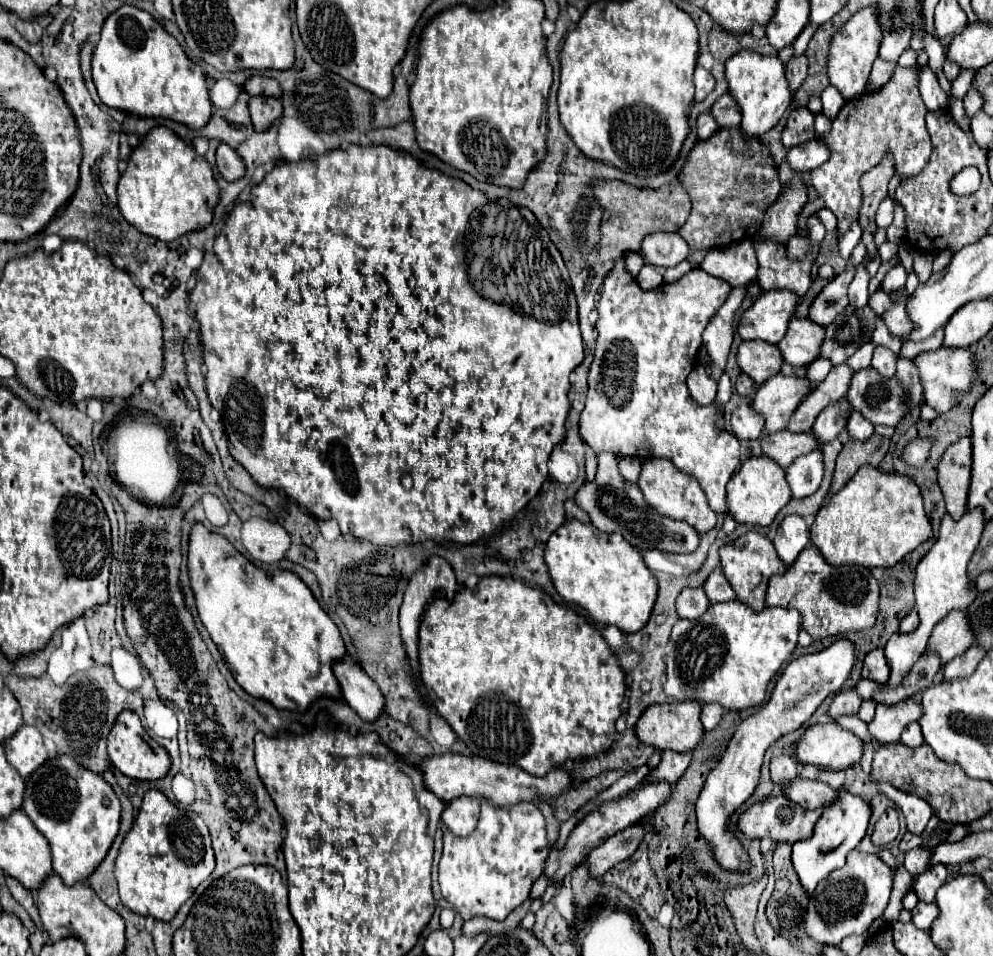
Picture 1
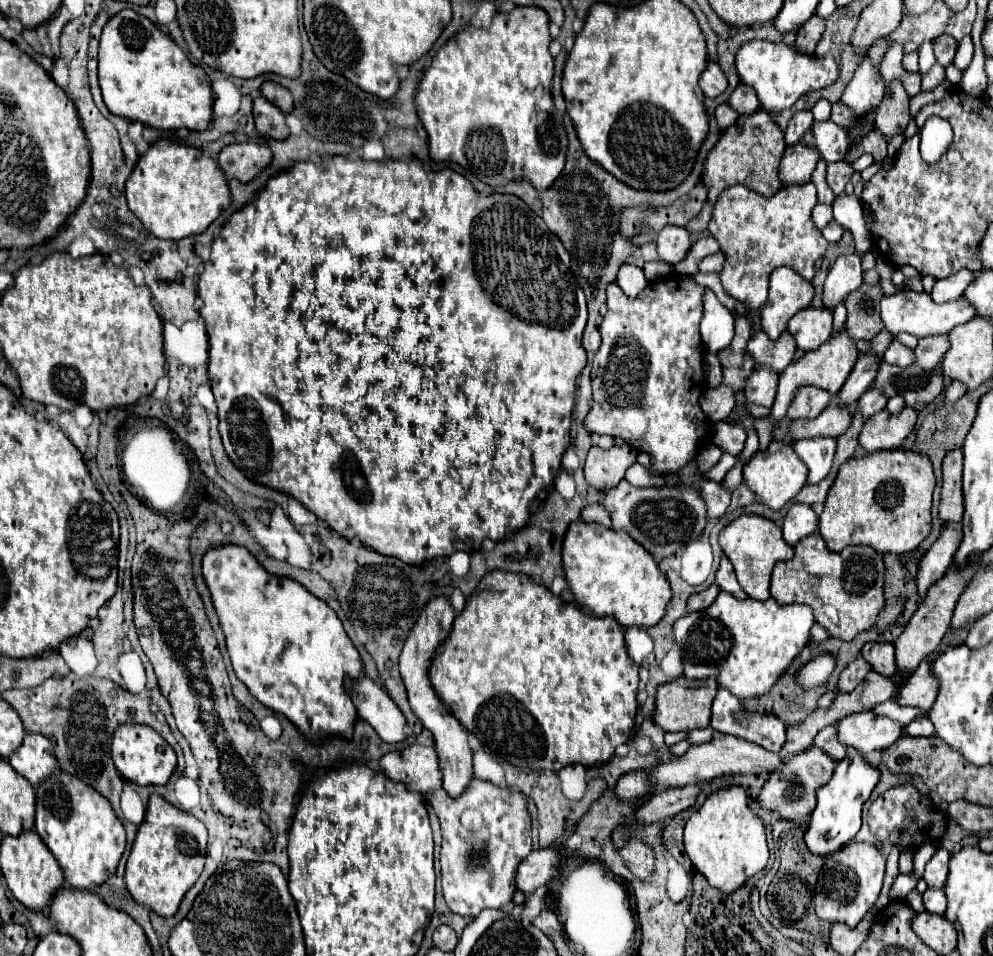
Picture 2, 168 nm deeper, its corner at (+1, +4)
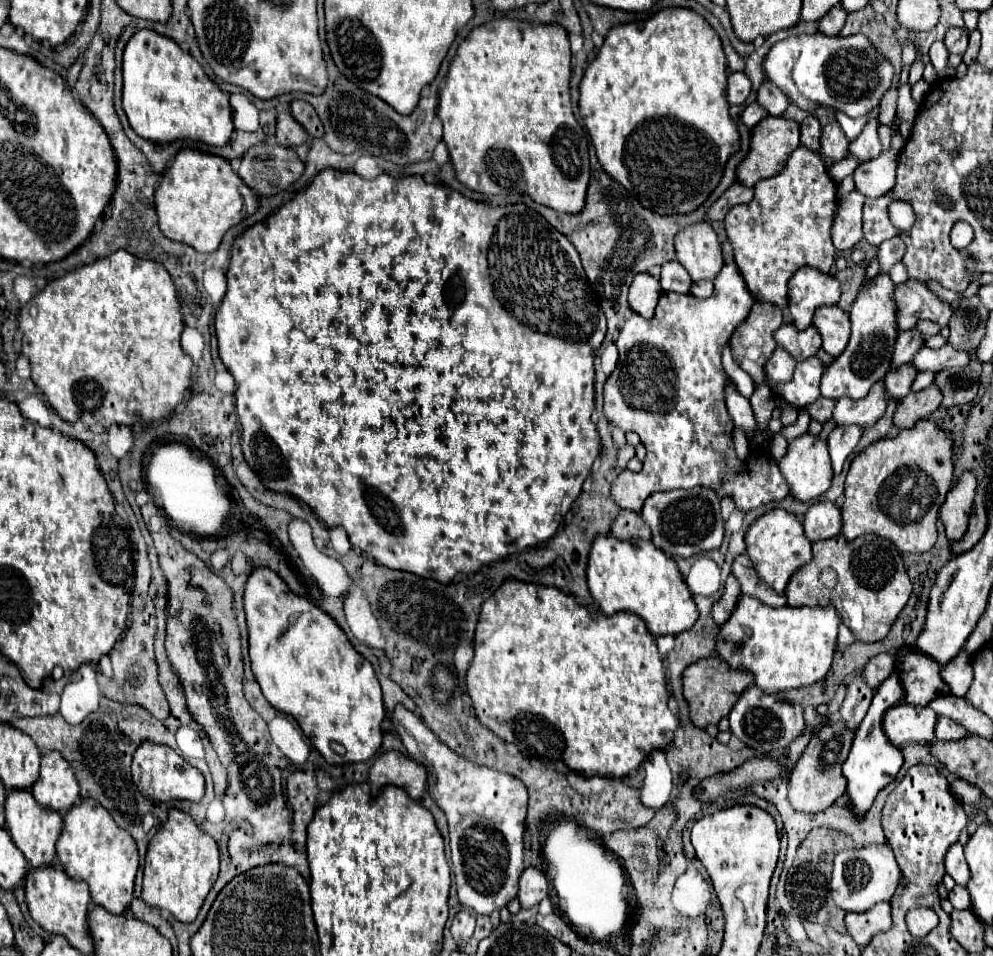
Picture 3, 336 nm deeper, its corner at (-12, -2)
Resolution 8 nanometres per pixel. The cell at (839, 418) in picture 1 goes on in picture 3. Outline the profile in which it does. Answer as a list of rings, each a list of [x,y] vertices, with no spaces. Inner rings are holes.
[[[913,327],[913,329],[907,329],[907,331],[901,331],[899,337],[897,337],[897,343],[895,343],[891,367],[909,363],[909,361],[913,359],[913,355],[915,355],[923,345],[925,345],[925,339],[923,339],[923,335],[921,335],[915,327]]]

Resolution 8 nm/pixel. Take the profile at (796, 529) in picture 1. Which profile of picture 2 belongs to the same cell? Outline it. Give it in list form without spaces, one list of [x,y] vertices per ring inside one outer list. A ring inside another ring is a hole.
[[[792,505],[784,517],[782,533],[784,541],[794,547],[800,539],[816,533],[818,529],[818,517],[808,505]]]

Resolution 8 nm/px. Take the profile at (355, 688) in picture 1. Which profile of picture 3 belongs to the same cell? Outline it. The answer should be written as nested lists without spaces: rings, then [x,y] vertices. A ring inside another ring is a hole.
[[[403,705],[395,707],[391,723],[397,727],[399,737],[403,745],[407,747],[407,753],[427,769],[429,775],[429,795],[439,805],[439,809],[445,813],[449,823],[449,847],[451,847],[451,863],[455,871],[455,883],[459,901],[473,909],[479,915],[489,915],[495,909],[505,907],[515,895],[517,895],[517,881],[523,873],[523,823],[527,815],[527,789],[525,785],[505,773],[499,773],[489,767],[481,767],[463,755],[451,751],[437,735],[431,733],[431,729],[411,711],[407,711]]]

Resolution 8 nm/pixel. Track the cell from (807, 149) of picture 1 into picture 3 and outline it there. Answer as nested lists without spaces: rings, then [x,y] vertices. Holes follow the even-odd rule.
[[[869,121],[863,133],[849,145],[849,153],[857,155],[861,161],[869,161],[877,157],[877,153],[881,153],[881,139],[879,139],[877,125],[873,121]]]

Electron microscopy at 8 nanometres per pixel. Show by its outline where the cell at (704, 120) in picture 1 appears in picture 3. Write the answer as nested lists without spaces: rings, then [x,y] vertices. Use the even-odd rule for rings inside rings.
[[[753,101],[753,103],[749,103],[747,105],[747,109],[743,111],[743,123],[747,125],[747,127],[755,127],[761,119],[765,119],[769,113],[757,103],[757,101]]]

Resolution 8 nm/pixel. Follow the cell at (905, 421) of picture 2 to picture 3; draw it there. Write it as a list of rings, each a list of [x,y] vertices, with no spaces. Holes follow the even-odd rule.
[[[931,383],[927,389],[919,393],[909,393],[897,405],[895,427],[905,429],[905,427],[911,427],[913,421],[921,417],[929,417],[941,405],[941,399],[943,399],[943,393],[935,383]]]

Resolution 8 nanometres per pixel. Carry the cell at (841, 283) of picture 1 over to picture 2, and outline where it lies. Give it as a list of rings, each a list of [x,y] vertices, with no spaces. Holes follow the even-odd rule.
[[[842,255],[836,259],[836,263],[830,267],[830,273],[824,283],[824,307],[834,311],[842,299],[858,289],[862,285],[862,267],[860,257],[854,255]]]

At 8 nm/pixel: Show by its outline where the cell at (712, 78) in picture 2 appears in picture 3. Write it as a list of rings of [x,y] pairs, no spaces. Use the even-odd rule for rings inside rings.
[[[729,73],[727,81],[727,101],[731,105],[741,105],[751,93],[751,81],[745,73]]]

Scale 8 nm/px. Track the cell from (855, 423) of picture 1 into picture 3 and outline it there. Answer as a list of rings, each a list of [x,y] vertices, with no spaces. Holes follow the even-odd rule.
[[[905,363],[897,369],[891,369],[883,379],[883,383],[887,387],[887,393],[891,397],[897,397],[897,399],[905,397],[911,391],[911,383],[913,383],[915,375],[917,375],[917,369],[915,369],[913,363]]]

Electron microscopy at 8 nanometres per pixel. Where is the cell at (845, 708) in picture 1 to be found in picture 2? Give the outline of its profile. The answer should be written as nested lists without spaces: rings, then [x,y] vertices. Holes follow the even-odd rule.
[[[858,657],[856,661],[852,661],[852,663],[842,671],[840,681],[838,681],[838,691],[842,691],[842,693],[854,691],[854,689],[864,681],[864,677],[868,675],[868,671],[870,671],[868,663],[864,663],[864,659]]]

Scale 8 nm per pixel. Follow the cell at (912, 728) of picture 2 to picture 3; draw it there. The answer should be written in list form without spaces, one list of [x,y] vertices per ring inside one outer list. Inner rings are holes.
[[[939,717],[937,721],[937,729],[935,729],[935,737],[939,741],[953,741],[953,739],[965,739],[969,735],[969,731],[965,727],[961,727],[959,723],[955,723],[951,717]]]

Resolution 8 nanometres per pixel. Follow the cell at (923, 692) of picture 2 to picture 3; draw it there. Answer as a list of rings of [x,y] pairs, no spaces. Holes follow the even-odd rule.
[[[959,651],[957,657],[953,657],[945,667],[941,667],[941,677],[951,687],[951,693],[955,697],[965,697],[973,683],[971,655],[967,651]]]

